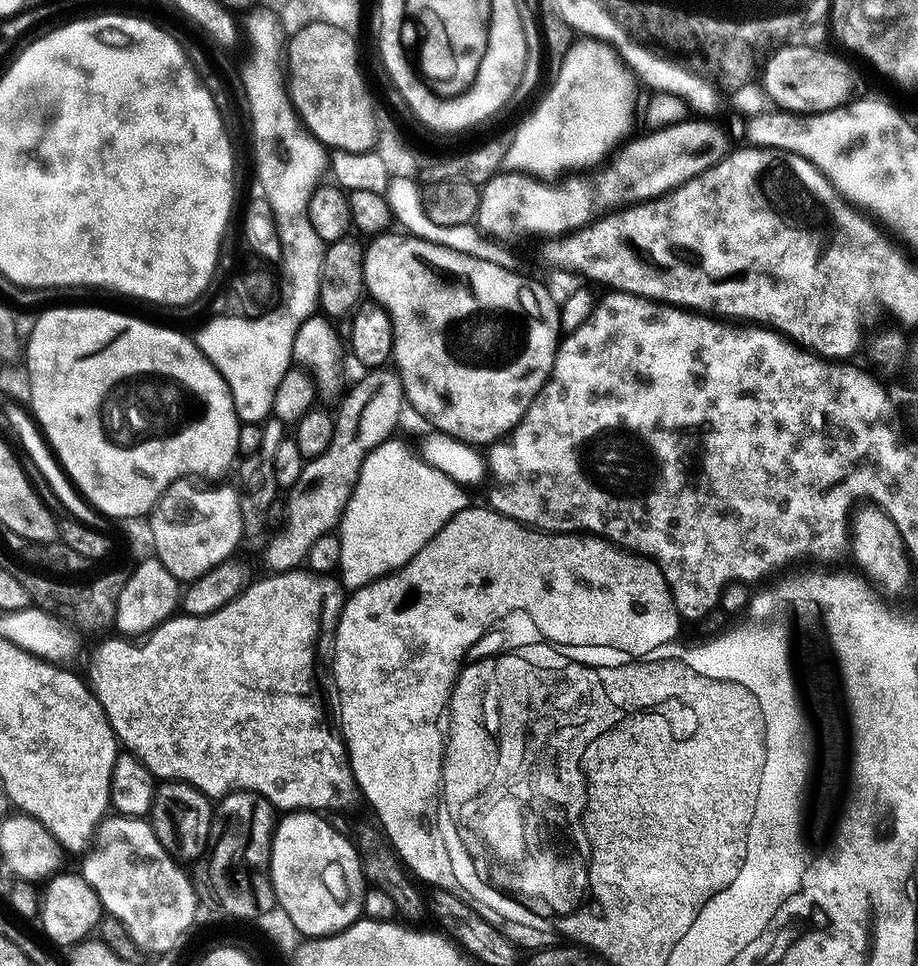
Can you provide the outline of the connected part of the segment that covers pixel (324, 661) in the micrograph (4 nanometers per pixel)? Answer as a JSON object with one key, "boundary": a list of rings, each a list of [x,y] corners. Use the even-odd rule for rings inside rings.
{"boundary":[[[293,570],[267,574],[253,579],[238,598],[226,606],[214,610],[214,614],[189,616],[177,614],[165,624],[149,632],[139,642],[128,638],[104,640],[92,652],[92,666],[86,675],[92,693],[98,698],[117,741],[133,756],[144,763],[152,775],[164,782],[183,782],[197,788],[209,798],[223,798],[231,792],[257,792],[266,797],[276,810],[351,810],[356,800],[361,799],[352,767],[348,761],[348,747],[340,732],[338,705],[336,702],[336,680],[332,676],[332,647],[336,627],[344,609],[345,589],[332,574],[321,574],[311,570]]]}

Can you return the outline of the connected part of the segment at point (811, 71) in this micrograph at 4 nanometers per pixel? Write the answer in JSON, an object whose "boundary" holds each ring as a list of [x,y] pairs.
{"boundary":[[[788,42],[771,53],[762,66],[762,76],[764,72],[764,92],[777,109],[797,114],[829,112],[857,95],[851,62],[827,50],[824,46],[811,48],[803,42]]]}

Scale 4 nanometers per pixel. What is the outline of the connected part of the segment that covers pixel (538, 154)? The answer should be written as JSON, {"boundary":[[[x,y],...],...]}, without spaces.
{"boundary":[[[580,38],[577,39],[569,47],[569,52],[562,62],[560,71],[554,79],[553,83],[548,88],[548,93],[540,100],[540,105],[517,126],[516,132],[511,133],[512,141],[510,142],[510,150],[506,150],[506,158],[504,159],[504,168],[510,172],[522,172],[526,176],[534,176],[537,178],[560,178],[565,174],[571,173],[573,170],[588,170],[584,168],[592,168],[595,164],[597,166],[603,165],[633,135],[632,123],[636,120],[636,82],[638,83],[638,76],[635,71],[632,72],[627,68],[625,57],[620,54],[612,45],[605,43],[599,39]]]}

